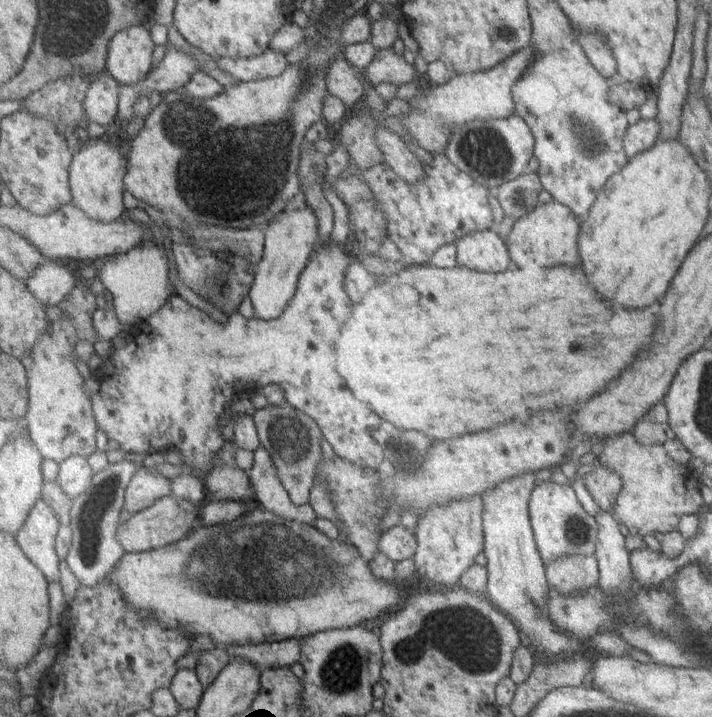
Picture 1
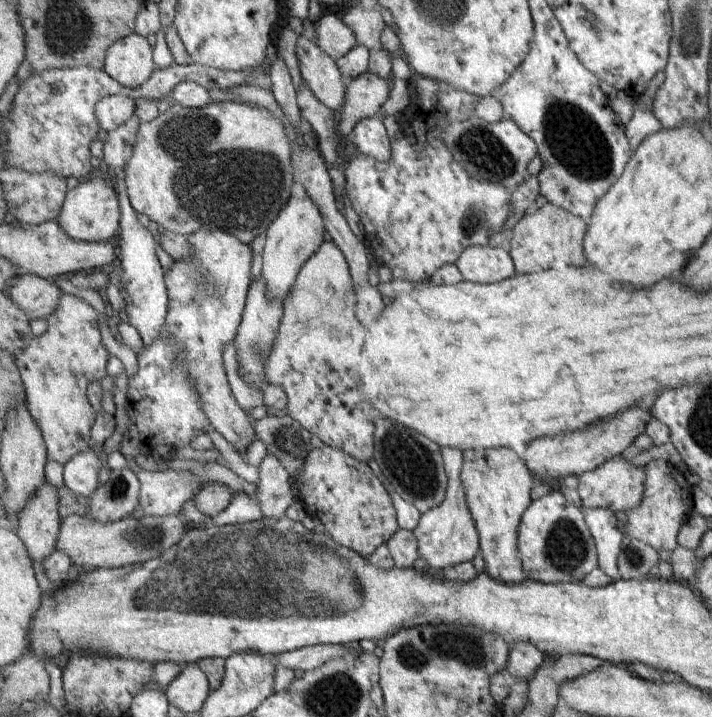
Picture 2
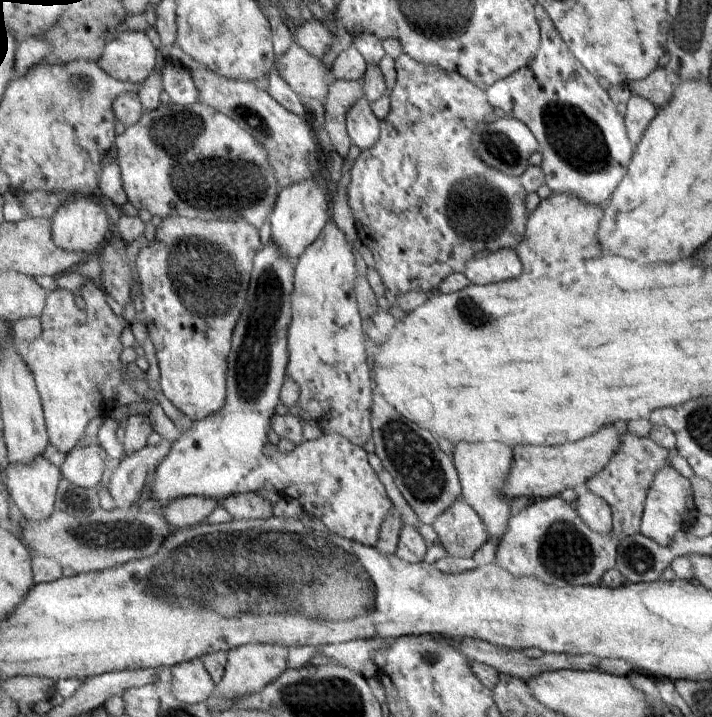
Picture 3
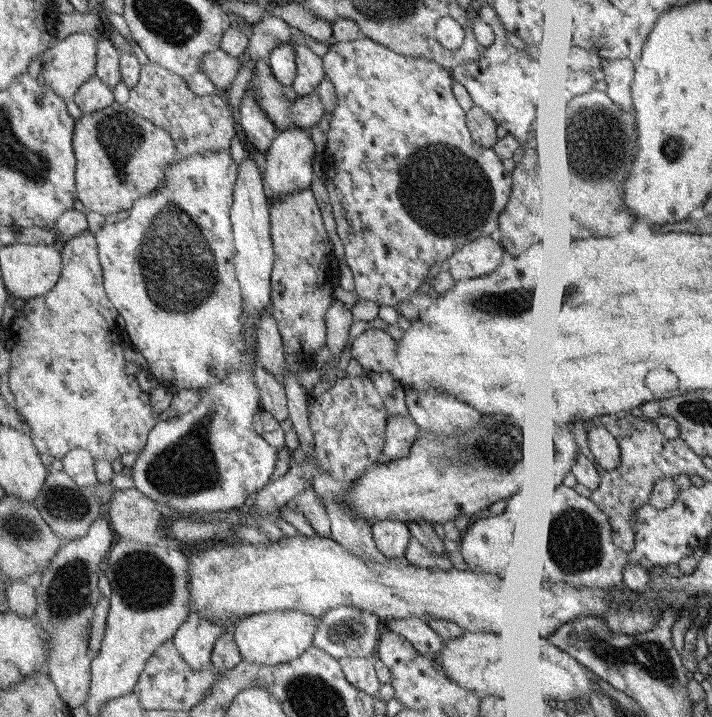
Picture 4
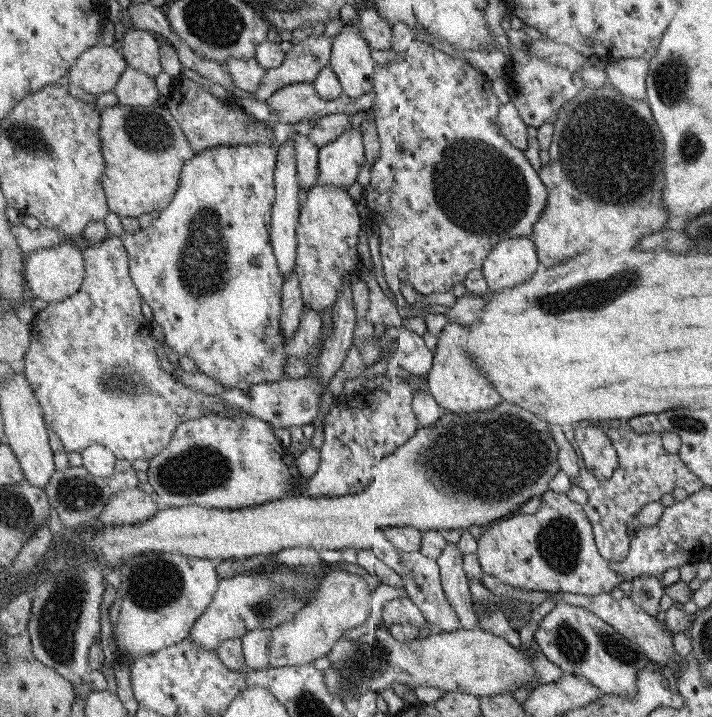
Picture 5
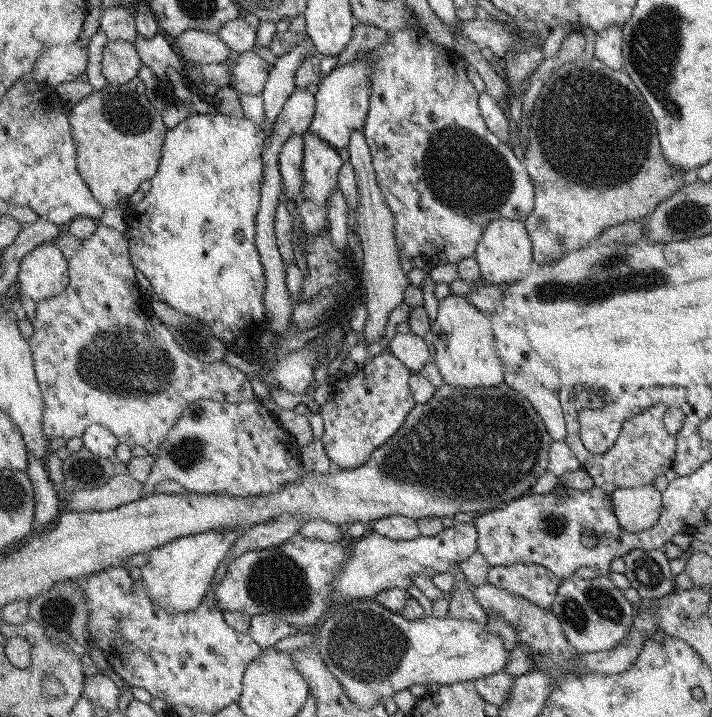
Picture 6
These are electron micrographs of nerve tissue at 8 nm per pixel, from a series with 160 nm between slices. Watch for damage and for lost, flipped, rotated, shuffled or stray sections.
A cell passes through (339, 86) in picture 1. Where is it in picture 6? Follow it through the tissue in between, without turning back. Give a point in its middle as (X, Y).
(199, 47)

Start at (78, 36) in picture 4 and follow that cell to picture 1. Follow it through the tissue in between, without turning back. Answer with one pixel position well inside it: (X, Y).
(130, 59)

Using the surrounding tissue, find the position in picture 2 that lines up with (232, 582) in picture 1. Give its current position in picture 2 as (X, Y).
(231, 594)

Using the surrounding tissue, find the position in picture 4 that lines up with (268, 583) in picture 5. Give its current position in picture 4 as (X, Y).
(256, 574)

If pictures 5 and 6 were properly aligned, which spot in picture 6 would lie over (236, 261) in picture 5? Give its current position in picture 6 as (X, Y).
(227, 240)

